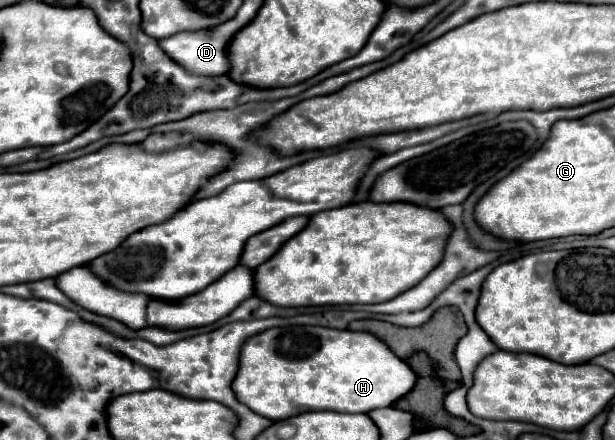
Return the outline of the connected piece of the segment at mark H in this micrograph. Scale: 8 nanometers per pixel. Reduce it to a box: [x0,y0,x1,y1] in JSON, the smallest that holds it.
[233,325,415,421]

